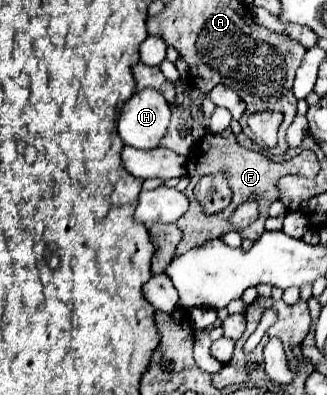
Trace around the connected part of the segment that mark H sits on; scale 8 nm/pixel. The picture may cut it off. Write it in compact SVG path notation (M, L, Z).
M147 88L131 96L131 100L123 106L119 116L119 136L127 146L151 150L157 148L163 134L169 128L171 106L167 100Z

